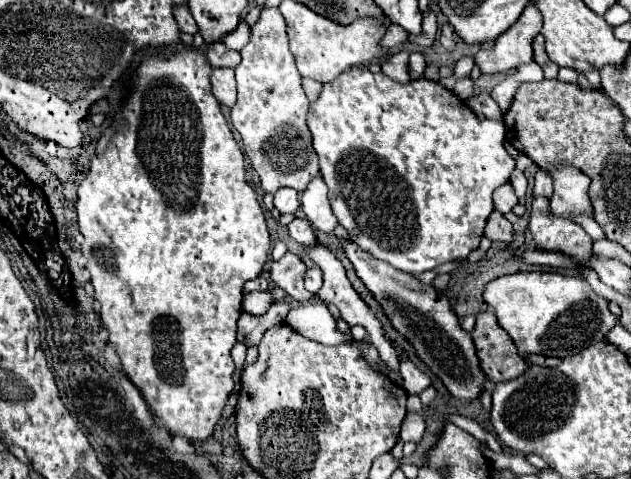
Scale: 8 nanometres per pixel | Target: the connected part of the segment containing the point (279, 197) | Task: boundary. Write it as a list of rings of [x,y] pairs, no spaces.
[[[280,188],[274,194],[274,208],[280,214],[294,214],[298,210],[298,192],[290,188]]]

